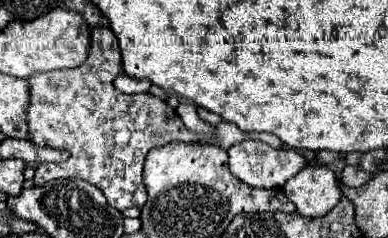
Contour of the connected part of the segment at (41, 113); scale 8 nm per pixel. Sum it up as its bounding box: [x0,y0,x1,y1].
[28,26,206,210]

